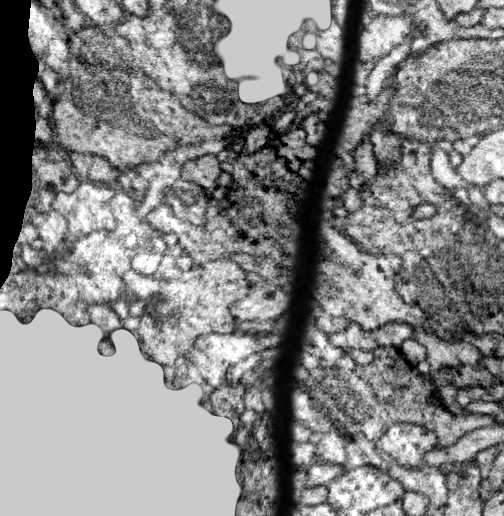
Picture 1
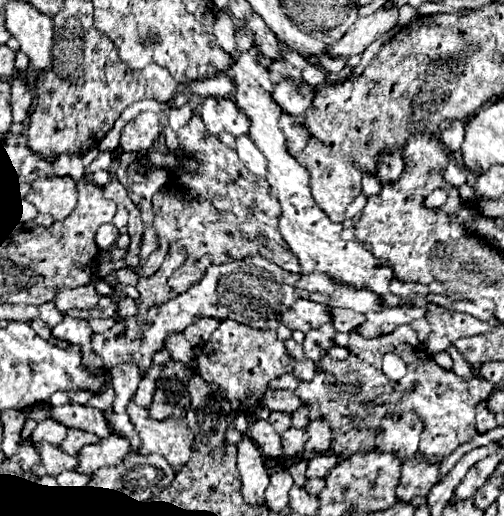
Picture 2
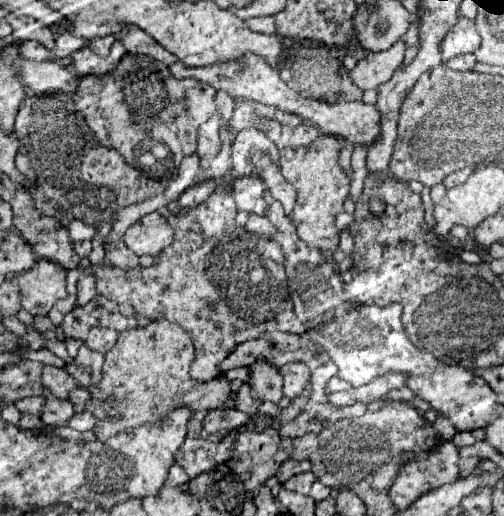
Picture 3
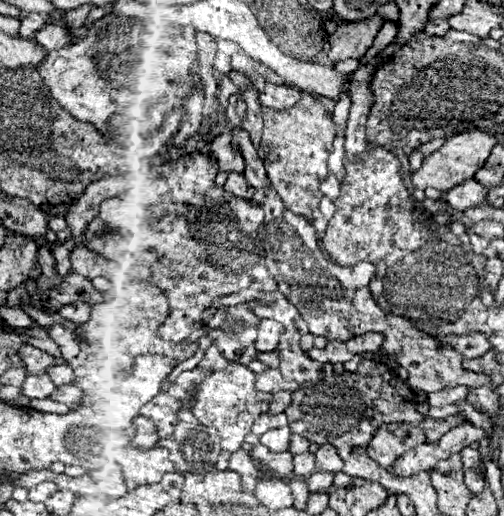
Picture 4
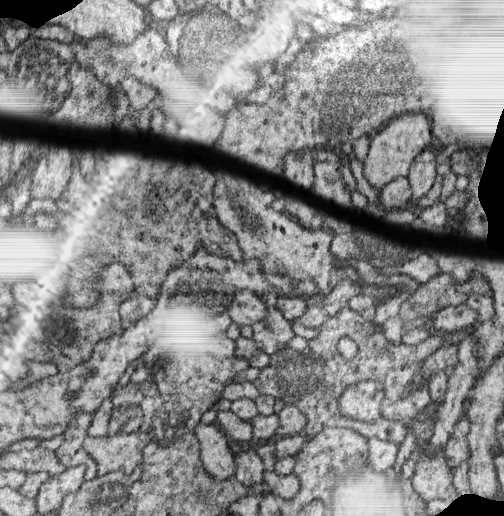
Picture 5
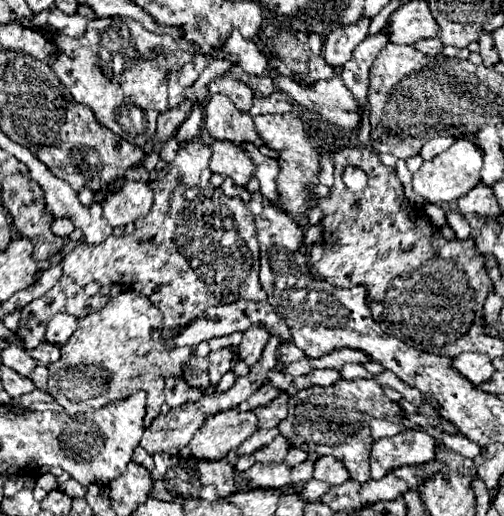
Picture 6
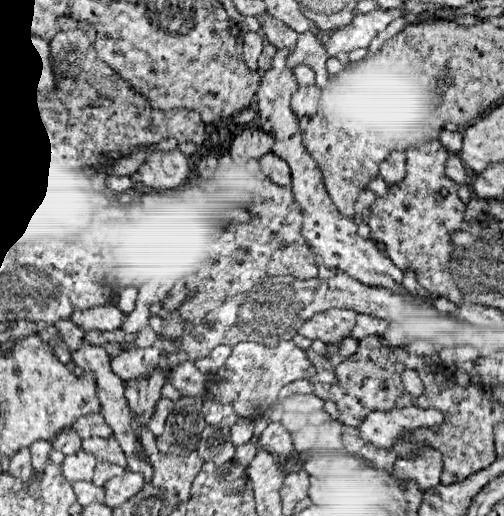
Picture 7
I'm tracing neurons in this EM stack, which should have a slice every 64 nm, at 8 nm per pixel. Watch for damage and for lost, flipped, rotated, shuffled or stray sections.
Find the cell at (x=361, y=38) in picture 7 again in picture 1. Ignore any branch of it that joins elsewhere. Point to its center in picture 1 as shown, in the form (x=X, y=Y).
(x=384, y=33)

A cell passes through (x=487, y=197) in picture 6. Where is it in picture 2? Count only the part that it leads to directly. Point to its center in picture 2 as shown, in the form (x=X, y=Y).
(x=495, y=185)

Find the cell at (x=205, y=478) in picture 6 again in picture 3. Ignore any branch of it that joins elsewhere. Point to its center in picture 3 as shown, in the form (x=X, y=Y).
(x=264, y=501)

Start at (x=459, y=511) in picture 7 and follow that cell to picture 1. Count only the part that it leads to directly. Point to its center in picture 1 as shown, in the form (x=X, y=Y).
(x=414, y=506)

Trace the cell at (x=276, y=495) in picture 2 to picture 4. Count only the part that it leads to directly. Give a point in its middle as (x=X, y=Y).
(x=273, y=492)

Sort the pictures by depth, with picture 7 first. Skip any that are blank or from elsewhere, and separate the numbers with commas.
7, 2, 5, 1, 4, 3, 6

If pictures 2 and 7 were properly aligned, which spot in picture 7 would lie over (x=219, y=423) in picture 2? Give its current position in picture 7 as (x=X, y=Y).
(x=229, y=440)

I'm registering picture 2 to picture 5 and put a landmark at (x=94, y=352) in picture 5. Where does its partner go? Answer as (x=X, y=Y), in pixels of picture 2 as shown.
(x=143, y=314)

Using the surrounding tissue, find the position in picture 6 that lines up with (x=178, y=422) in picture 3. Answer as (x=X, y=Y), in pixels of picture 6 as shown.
(x=141, y=398)

